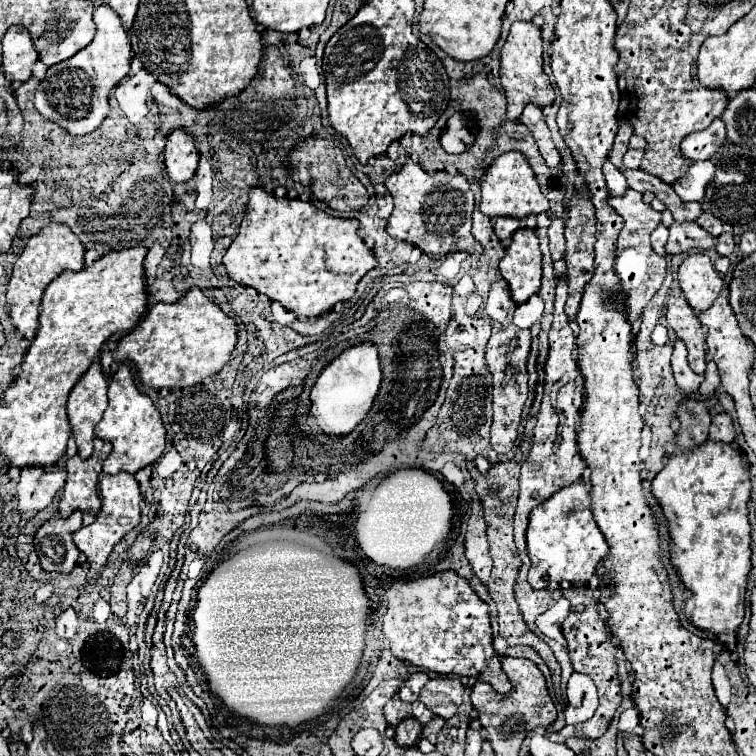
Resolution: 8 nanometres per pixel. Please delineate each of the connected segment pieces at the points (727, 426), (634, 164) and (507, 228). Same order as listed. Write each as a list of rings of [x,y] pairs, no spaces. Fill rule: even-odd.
[[[717,414],[713,418],[713,424],[709,428],[709,440],[713,442],[725,442],[725,444],[733,444],[735,442],[735,426],[729,414]]]
[[[627,150],[627,154],[623,156],[623,168],[625,170],[637,170],[641,166],[641,158],[643,158],[643,150]]]
[[[501,216],[497,218],[495,222],[495,234],[501,238],[501,240],[507,240],[511,238],[511,234],[519,228],[519,220],[517,218],[511,218],[511,216]]]

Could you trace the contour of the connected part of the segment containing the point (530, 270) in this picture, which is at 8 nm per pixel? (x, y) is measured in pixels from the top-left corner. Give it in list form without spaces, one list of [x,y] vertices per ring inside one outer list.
[[[519,228],[503,256],[499,270],[507,280],[515,304],[527,302],[541,288],[543,254],[533,228]]]

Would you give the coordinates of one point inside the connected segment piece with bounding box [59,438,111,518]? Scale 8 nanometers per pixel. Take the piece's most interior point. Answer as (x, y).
(80, 493)

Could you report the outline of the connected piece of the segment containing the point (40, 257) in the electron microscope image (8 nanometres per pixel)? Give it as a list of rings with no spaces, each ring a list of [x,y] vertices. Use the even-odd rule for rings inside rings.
[[[49,224],[39,234],[29,238],[23,254],[17,258],[17,262],[13,266],[13,274],[11,274],[9,288],[7,288],[9,316],[15,324],[15,328],[27,340],[33,340],[33,336],[37,332],[37,326],[39,326],[37,318],[39,318],[39,304],[41,304],[43,290],[61,272],[65,272],[65,270],[77,272],[79,268],[83,268],[83,252],[85,252],[85,248],[83,248],[81,240],[65,224]]]

